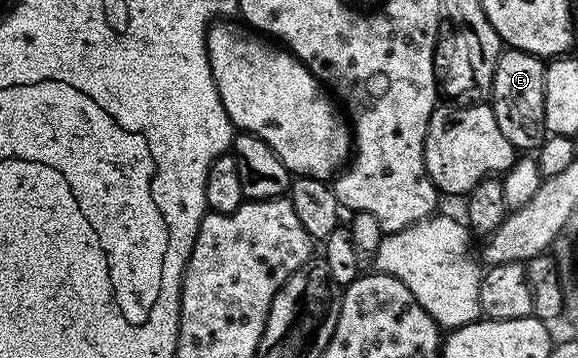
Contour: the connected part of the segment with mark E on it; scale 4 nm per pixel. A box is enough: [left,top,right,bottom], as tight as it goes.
[488,47,547,150]

